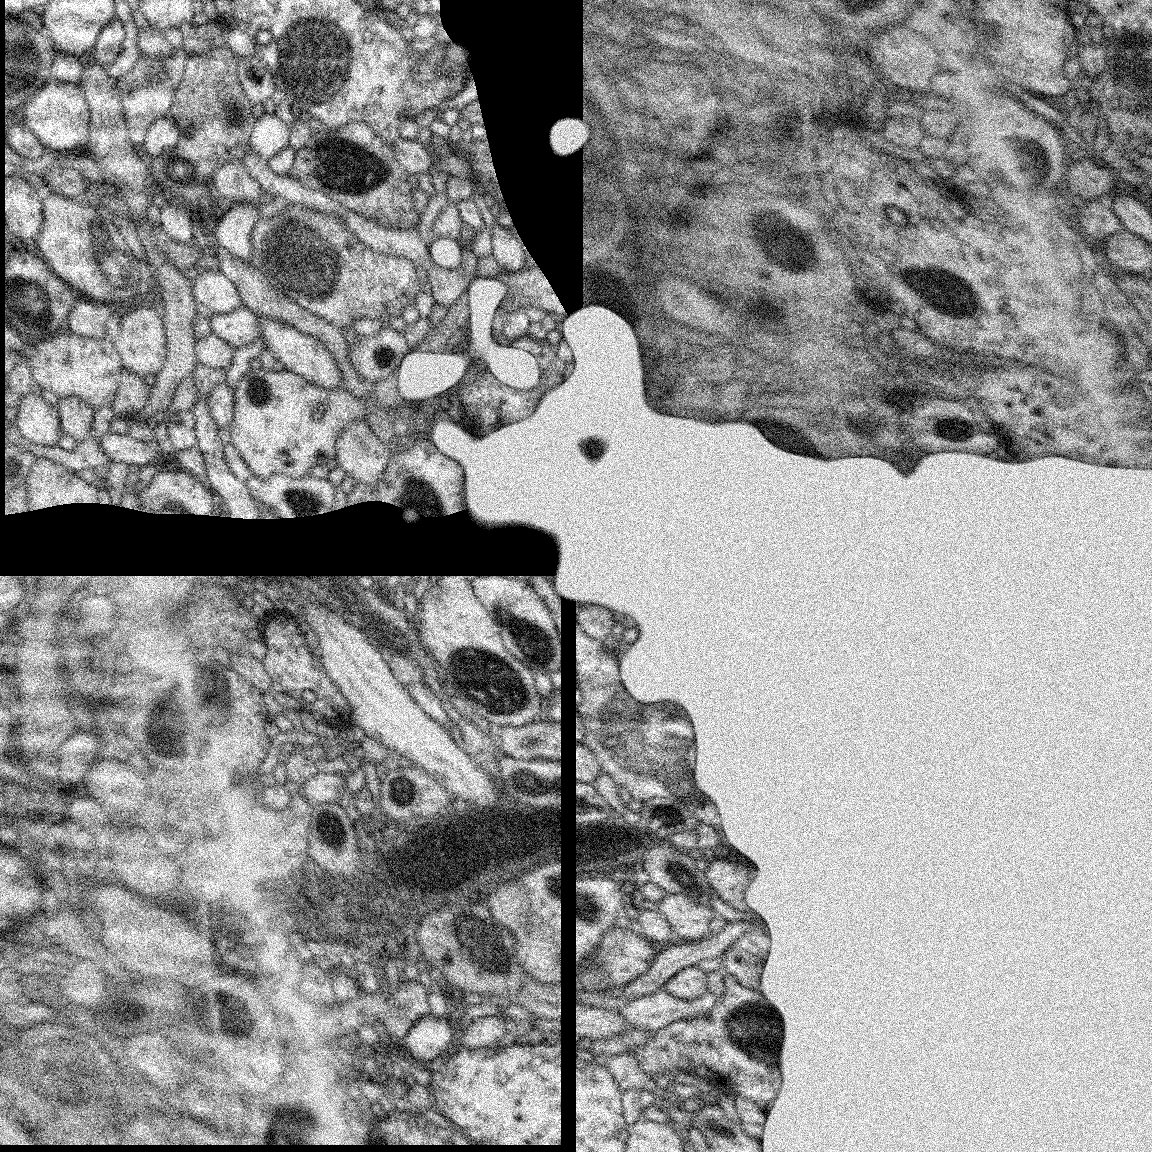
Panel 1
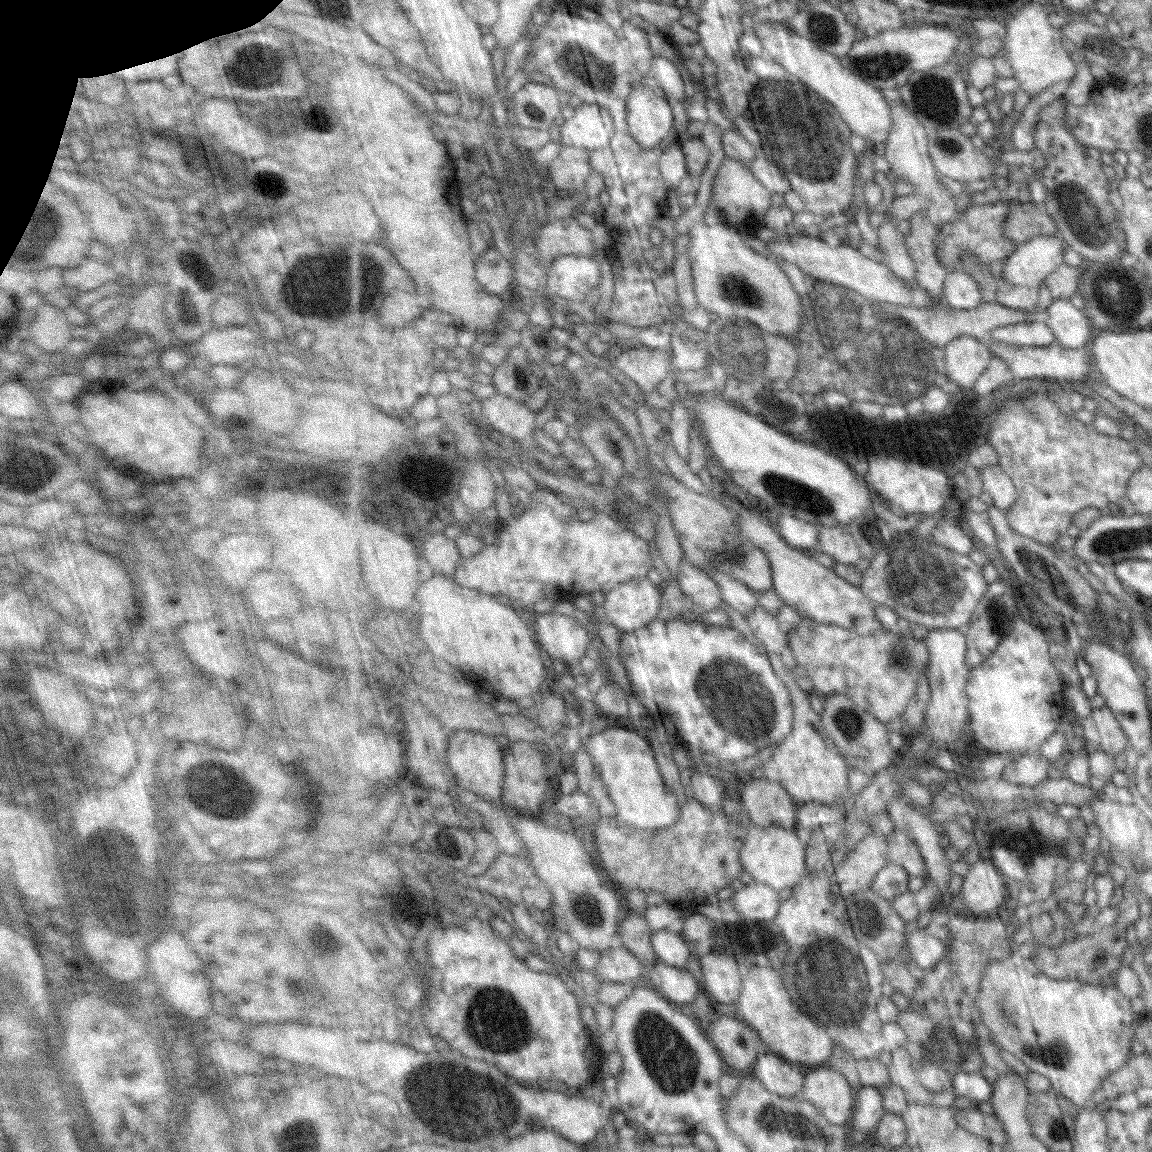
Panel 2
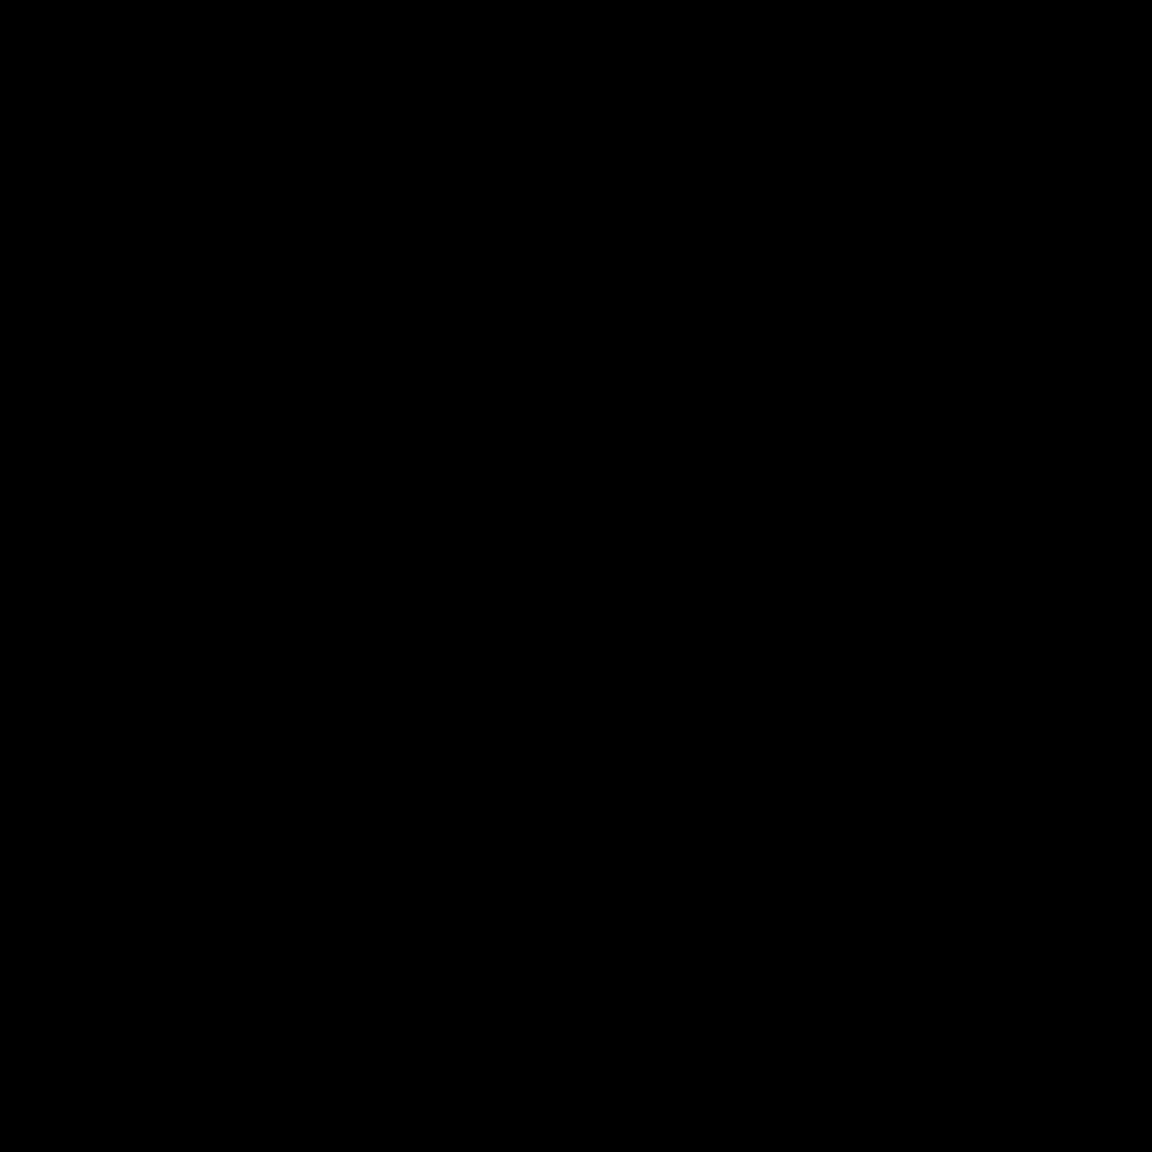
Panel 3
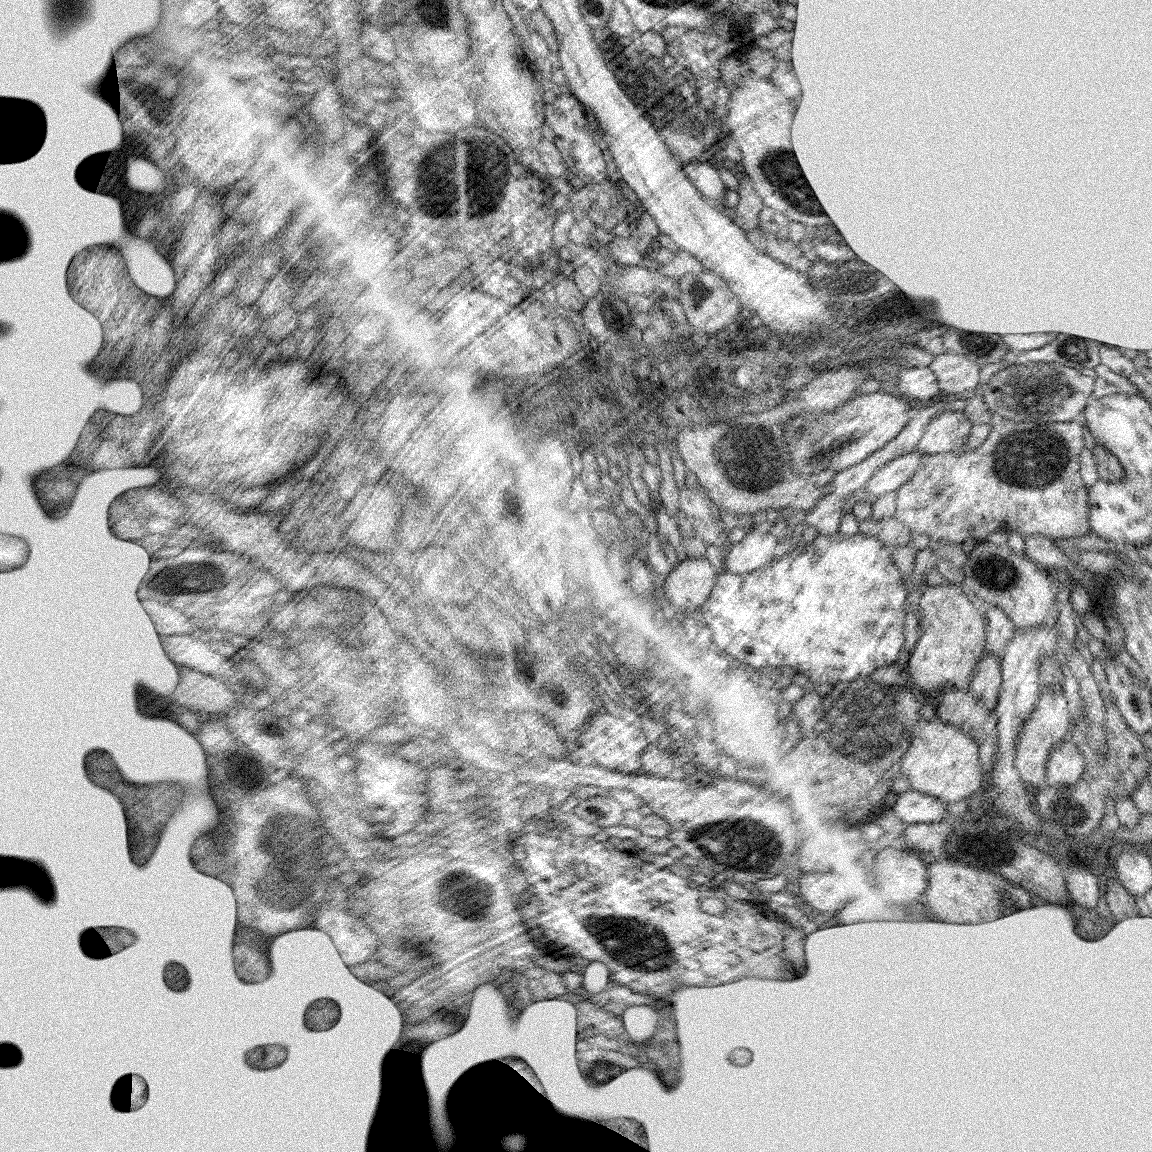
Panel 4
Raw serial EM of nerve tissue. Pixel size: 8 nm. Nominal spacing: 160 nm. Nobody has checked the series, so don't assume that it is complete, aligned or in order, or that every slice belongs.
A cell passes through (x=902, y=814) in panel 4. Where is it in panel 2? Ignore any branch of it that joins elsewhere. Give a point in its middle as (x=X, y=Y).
(x=757, y=902)

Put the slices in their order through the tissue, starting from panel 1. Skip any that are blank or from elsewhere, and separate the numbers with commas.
1, 4, 2

